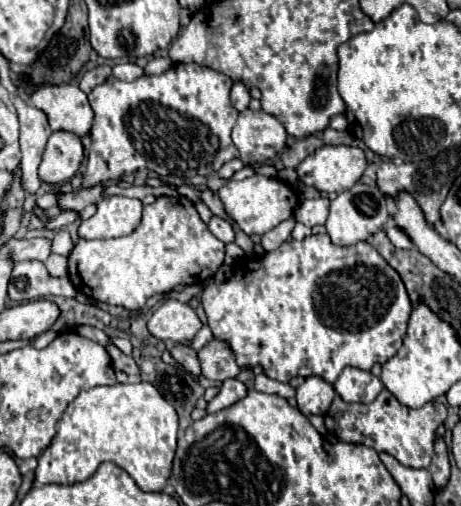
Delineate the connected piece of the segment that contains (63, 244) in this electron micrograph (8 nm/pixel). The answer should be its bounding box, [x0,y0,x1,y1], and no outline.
[53,230,73,256]

